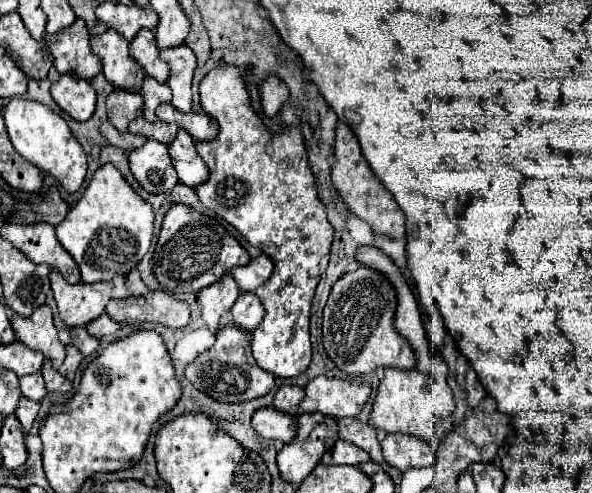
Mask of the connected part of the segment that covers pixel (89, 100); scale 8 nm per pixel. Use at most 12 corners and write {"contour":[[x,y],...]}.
{"contour":[[71,73],[51,85],[55,103],[75,121],[87,121],[97,103],[87,79]]}

